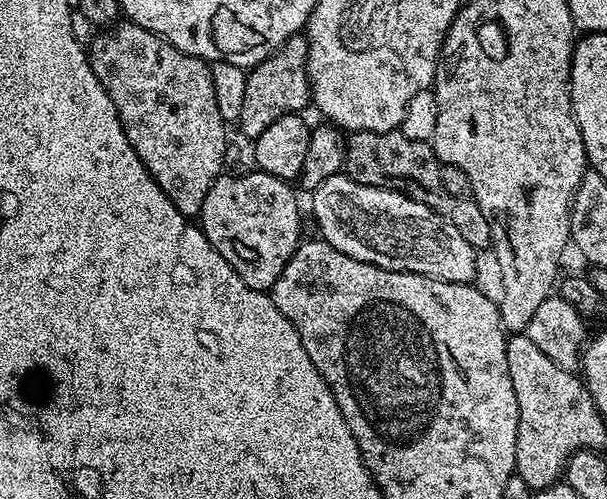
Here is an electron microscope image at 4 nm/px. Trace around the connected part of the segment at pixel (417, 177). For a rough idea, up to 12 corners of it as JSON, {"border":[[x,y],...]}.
{"border":[[401,130],[352,133],[344,174],[404,190],[473,248],[493,231],[472,198],[447,194],[430,141]]}

